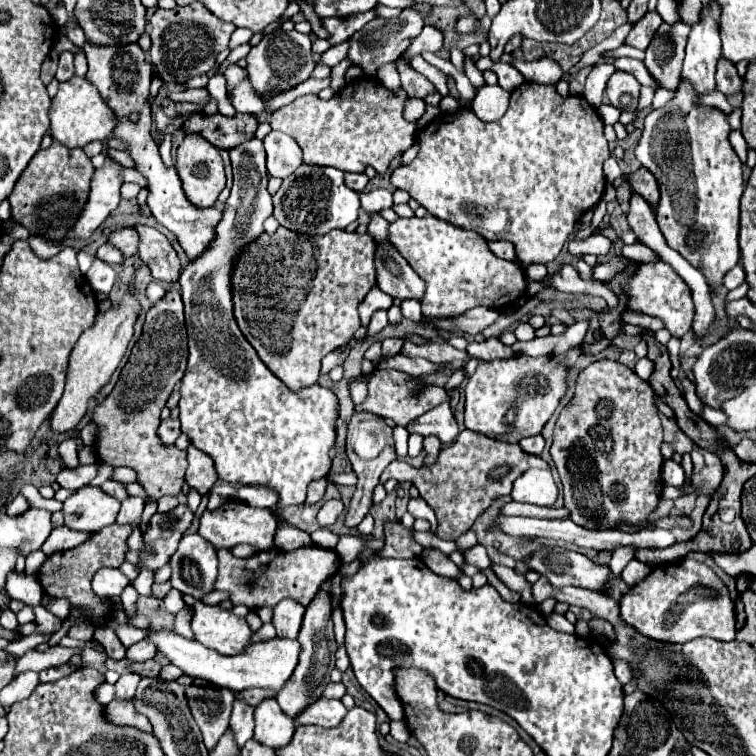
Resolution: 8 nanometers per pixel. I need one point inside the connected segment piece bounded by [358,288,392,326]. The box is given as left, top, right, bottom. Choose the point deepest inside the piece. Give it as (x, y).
(375, 300)

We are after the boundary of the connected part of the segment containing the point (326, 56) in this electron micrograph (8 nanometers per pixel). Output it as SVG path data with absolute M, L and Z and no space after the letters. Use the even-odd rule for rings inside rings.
M346 40L346 42L340 42L340 44L332 46L330 50L326 50L326 52L322 54L322 60L320 60L320 62L322 62L322 64L328 64L328 66L336 66L338 62L342 62L342 60L346 58L348 48L350 48L348 40Z

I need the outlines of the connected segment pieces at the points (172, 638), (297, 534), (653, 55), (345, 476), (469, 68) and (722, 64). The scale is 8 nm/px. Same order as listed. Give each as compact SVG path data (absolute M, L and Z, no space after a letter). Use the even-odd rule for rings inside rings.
M152 632L150 640L156 642L158 650L162 654L168 656L168 660L182 668L184 674L192 676L192 678L202 678L208 680L216 686L224 686L232 692L242 692L246 688L272 688L272 690L280 690L286 680L290 678L290 674L294 672L294 666L298 664L298 640L286 640L286 638L272 638L270 642L256 642L250 644L246 648L246 652L238 654L238 656L224 656L216 650L210 650L206 646L202 646L196 640L186 640L180 634L174 632Z
M288 522L282 524L276 532L276 538L274 538L274 546L282 552L292 552L296 548L306 548L306 546L316 546L310 538L310 534L290 526Z
M678 22L674 26L662 24L646 48L644 66L658 88L674 90L678 86L688 34L690 26L684 22Z
M342 472L342 474L328 474L328 480L332 480L336 486L354 486L358 478L354 478L354 472Z
M465 56L465 75L468 77L470 82L476 87L481 88L485 85L483 73L475 66L471 57Z
M720 58L716 66L716 88L726 96L742 92L742 78L738 78L736 66L730 66L724 58Z

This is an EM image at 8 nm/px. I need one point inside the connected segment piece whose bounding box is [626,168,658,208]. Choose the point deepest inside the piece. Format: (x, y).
(641, 180)

